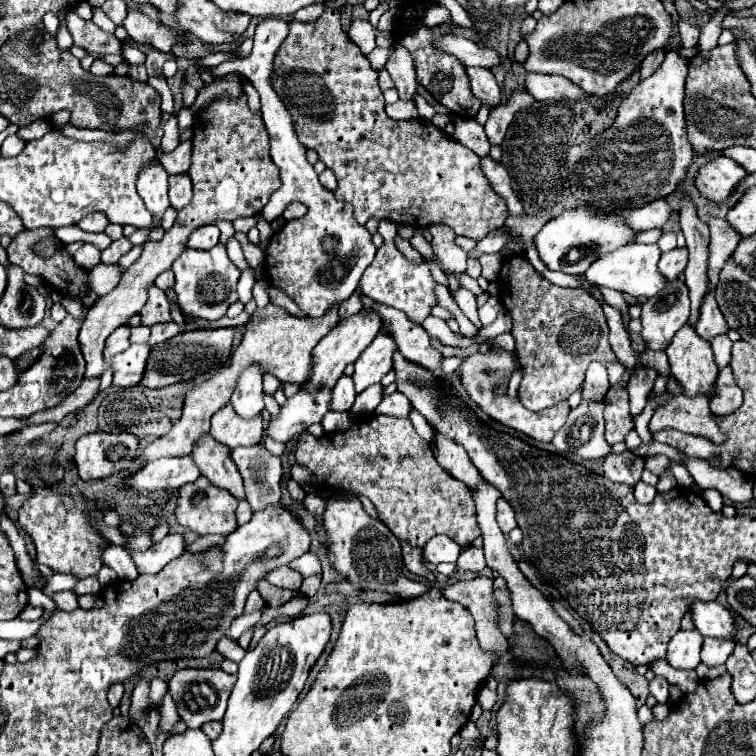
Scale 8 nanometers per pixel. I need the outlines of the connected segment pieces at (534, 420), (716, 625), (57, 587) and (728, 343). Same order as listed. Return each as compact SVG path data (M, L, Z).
M489 349L487 353L477 353L477 355L471 355L465 359L465 363L459 367L459 373L461 373L461 379L465 383L465 389L467 393L471 395L471 399L495 421L507 425L507 427L513 427L537 441L551 441L555 437L555 433L561 429L561 425L565 425L565 419L571 411L569 403L567 401L561 401L549 409L543 409L543 411L529 411L523 407L523 403L519 401L519 395L515 397L509 397L507 393L499 395L495 393L495 385L499 383L507 383L511 379L511 375L519 371L523 373L523 367L519 363L519 357L515 351L507 351L507 349Z
M695 603L689 613L693 615L695 629L705 637L733 639L737 633L737 623L733 615L719 603Z
M55 573L49 581L47 581L47 589L49 595L55 591L63 591L63 589L73 589L79 583L77 575L67 575L67 573Z
M726 334L717 335L717 337L711 339L715 363L717 363L720 369L730 364L732 345L733 342Z

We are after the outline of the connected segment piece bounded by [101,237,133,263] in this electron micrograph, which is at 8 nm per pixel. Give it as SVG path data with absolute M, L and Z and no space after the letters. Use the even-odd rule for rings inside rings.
M123 237L123 239L119 239L119 241L113 241L111 243L111 247L107 247L103 253L101 253L101 261L105 261L105 263L117 263L125 253L131 249L133 245Z

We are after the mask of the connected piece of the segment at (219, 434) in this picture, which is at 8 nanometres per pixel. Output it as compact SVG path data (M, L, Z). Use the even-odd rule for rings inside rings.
M227 403L211 417L209 433L231 449L239 445L257 445L263 437L263 417L257 415L257 419L243 419L233 411L233 405Z

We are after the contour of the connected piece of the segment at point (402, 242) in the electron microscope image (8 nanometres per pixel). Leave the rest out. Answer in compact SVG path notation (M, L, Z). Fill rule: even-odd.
M397 237L395 239L395 243L397 243L397 249L403 253L403 257L405 259L409 259L409 261L413 261L413 263L421 263L423 261L423 257L421 257L421 253L407 241L407 239L401 239L401 237Z

